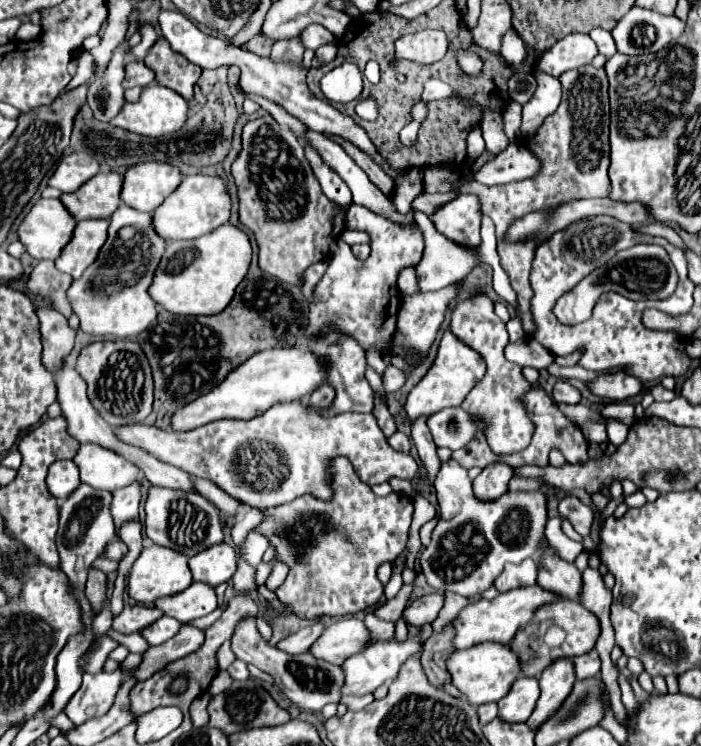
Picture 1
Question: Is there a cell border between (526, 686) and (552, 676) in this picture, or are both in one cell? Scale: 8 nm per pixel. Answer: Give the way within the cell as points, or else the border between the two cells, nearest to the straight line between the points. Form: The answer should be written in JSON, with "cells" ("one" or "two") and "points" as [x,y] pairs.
{"cells":"two","points":[[526,722],[527,719],[529,719],[529,717],[533,714],[537,701],[540,697],[539,677]]}

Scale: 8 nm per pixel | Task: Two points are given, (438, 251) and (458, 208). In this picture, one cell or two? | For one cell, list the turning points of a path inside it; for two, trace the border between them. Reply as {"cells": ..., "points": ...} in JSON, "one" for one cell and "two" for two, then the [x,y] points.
{"cells":"two","points":[[428,216],[437,228],[437,231],[442,233],[447,239],[450,239],[453,243],[461,244],[461,247],[471,248]]}

